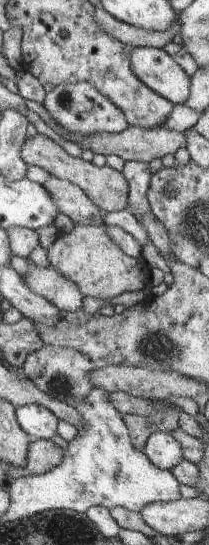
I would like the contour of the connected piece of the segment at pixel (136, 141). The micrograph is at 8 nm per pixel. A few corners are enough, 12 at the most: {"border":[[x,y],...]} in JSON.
{"border":[[129,124],[70,141],[93,154],[150,162],[186,147],[183,133]]}

